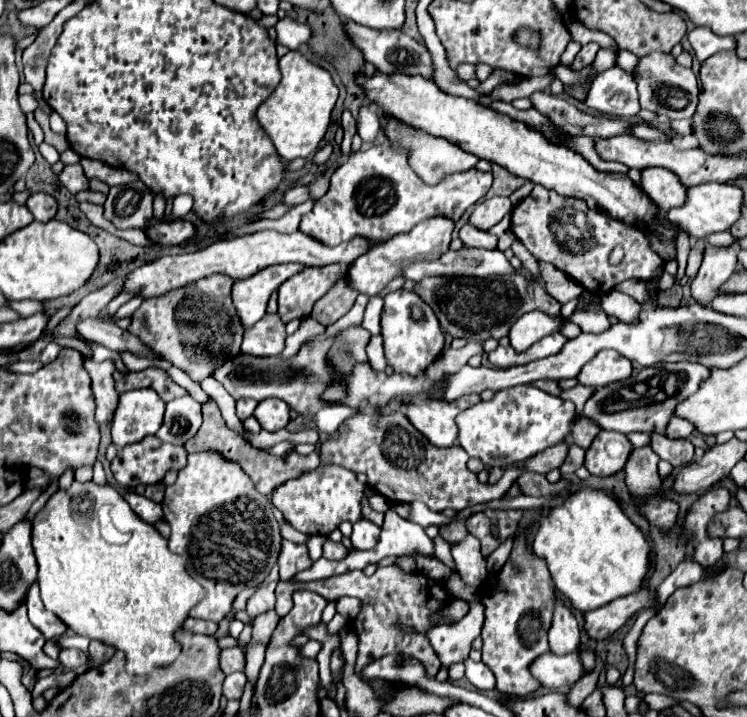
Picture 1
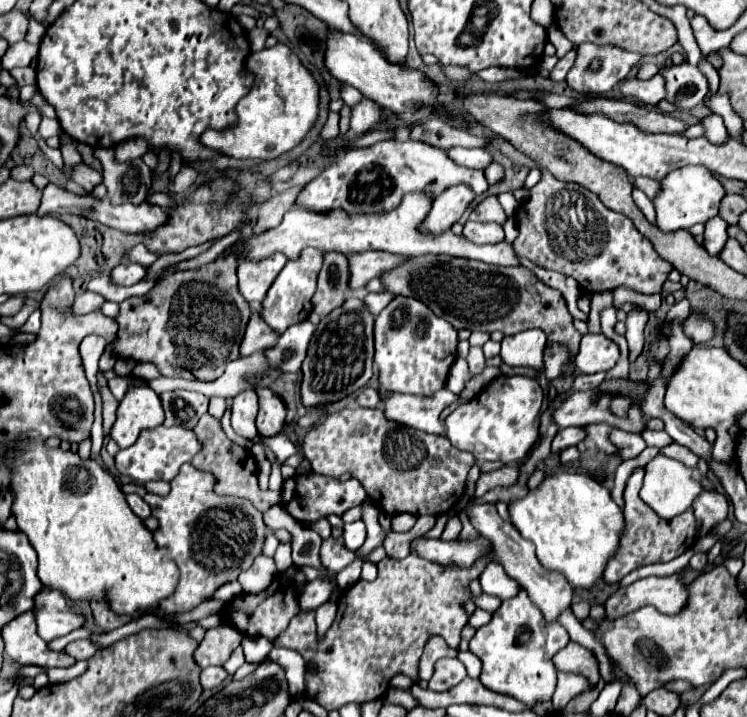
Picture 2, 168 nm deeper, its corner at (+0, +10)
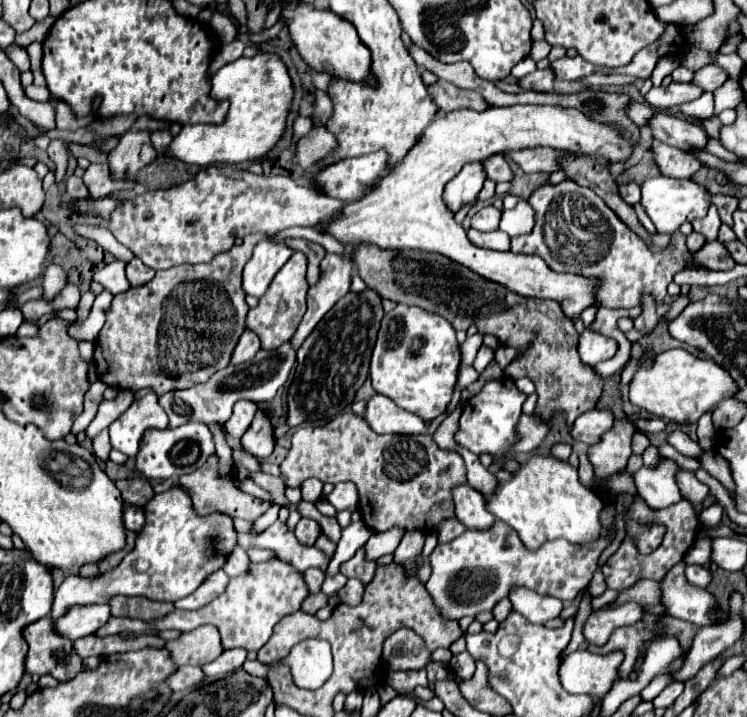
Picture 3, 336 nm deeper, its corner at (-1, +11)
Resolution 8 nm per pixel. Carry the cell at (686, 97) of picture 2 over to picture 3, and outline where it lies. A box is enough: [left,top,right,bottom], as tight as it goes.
[693,64,729,92]

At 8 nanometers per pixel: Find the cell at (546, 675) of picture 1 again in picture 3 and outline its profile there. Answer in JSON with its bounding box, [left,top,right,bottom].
[559,648,621,698]

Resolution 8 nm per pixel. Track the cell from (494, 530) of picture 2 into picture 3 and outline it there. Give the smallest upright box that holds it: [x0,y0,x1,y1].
[453,484,495,530]

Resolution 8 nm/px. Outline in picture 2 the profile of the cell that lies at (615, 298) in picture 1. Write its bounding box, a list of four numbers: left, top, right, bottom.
[626,305,648,359]

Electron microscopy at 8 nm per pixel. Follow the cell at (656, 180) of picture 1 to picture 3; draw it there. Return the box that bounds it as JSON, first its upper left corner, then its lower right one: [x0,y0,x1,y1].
[619,182,641,204]

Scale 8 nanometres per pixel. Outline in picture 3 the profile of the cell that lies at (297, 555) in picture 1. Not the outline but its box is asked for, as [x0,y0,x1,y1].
[321,572,347,596]

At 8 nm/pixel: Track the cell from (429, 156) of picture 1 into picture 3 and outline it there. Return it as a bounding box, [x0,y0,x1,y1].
[483,154,513,182]

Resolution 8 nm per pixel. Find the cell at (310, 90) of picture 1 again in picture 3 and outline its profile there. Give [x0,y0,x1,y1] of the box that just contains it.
[167,52,293,166]

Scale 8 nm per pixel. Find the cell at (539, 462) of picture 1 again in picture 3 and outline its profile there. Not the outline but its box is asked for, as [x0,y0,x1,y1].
[571,408,613,444]

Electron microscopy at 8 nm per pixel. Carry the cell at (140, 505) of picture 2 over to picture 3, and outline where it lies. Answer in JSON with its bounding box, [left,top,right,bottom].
[123,506,145,532]

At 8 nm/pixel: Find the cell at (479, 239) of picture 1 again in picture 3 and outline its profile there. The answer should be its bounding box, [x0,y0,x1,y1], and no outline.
[467,228,509,252]

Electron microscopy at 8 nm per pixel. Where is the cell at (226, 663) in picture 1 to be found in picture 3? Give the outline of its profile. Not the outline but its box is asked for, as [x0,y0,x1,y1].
[165,624,223,666]

